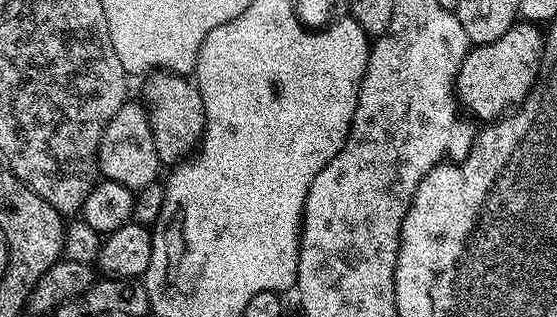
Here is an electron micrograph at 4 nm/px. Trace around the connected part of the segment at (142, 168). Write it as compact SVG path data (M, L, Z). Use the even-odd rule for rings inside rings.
M128 100L112 116L104 128L104 136L98 145L98 173L107 182L124 184L135 192L144 189L148 184L159 181L158 149L156 140L152 140L150 116L141 101Z

